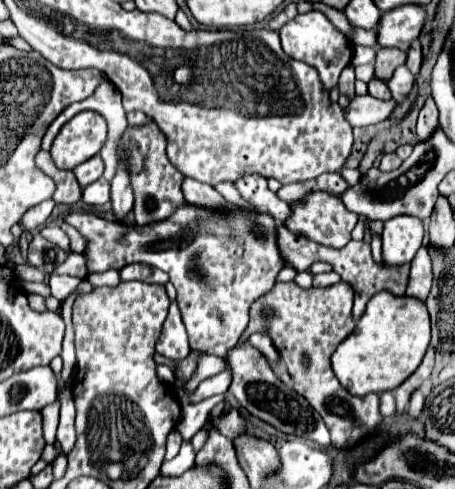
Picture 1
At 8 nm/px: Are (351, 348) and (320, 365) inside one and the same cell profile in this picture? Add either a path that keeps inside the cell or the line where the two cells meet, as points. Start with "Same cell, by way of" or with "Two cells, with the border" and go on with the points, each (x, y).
Two cells, with the border (355, 322), (355, 329), (352, 331), (352, 334), (342, 341), (342, 344), (334, 351), (331, 358), (334, 373), (340, 380), (341, 386)

